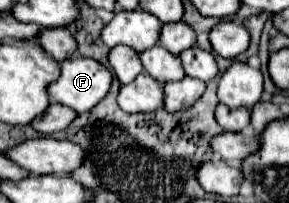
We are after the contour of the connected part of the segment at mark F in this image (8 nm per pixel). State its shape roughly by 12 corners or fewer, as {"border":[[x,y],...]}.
{"border":[[92,58],[62,62],[52,102],[90,110],[110,90],[110,70]]}

